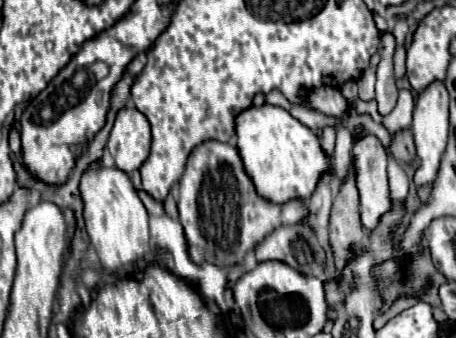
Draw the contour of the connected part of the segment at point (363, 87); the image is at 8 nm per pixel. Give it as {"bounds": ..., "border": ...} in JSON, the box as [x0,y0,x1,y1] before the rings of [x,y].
{"bounds":[358,53,380,101],"border":[[[376,53],[372,59],[370,59],[370,67],[360,75],[358,79],[358,97],[368,101],[372,99],[372,91],[374,91],[374,83],[376,83],[376,69],[378,69],[378,63],[380,63],[380,55]]]}

